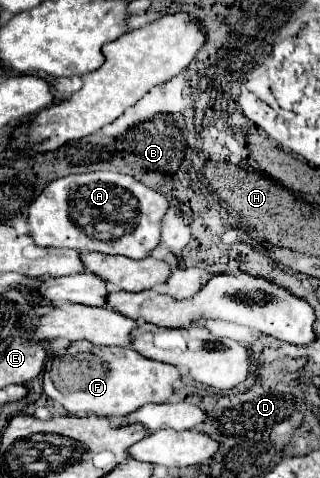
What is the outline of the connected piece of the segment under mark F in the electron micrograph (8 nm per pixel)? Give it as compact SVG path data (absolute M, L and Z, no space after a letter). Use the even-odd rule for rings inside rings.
M93 347L89 351L81 351L77 355L55 355L51 359L49 371L43 371L43 391L49 399L63 405L69 413L89 413L97 417L123 417L137 407L147 403L163 403L169 395L173 395L173 383L179 379L179 371L151 359L141 359L129 347Z

